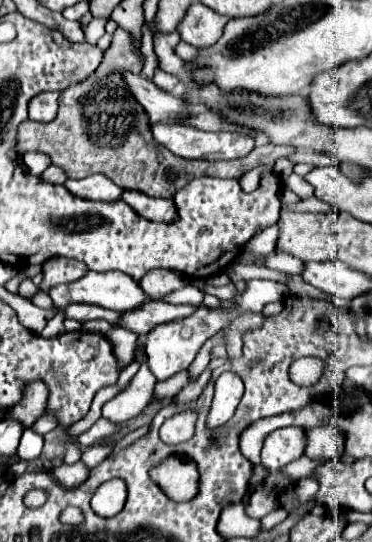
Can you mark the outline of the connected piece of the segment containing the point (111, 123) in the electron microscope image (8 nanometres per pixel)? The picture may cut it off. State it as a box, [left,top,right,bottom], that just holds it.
[17,29,297,199]

